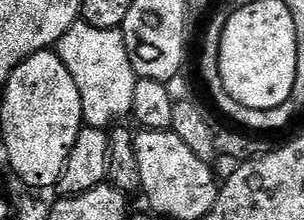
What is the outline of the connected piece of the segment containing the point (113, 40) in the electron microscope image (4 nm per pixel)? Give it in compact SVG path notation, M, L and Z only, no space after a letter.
M78 20L57 42L56 53L75 77L87 127L111 127L131 113L136 73L129 62L121 29L96 29L88 22Z

